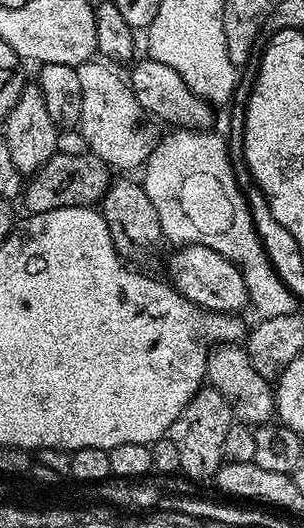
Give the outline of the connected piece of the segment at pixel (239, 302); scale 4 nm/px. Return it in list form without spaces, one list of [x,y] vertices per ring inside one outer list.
[[[180,244],[167,261],[167,273],[174,289],[187,301],[192,301],[208,313],[238,314],[247,309],[249,298],[241,271],[225,255],[200,244]]]

